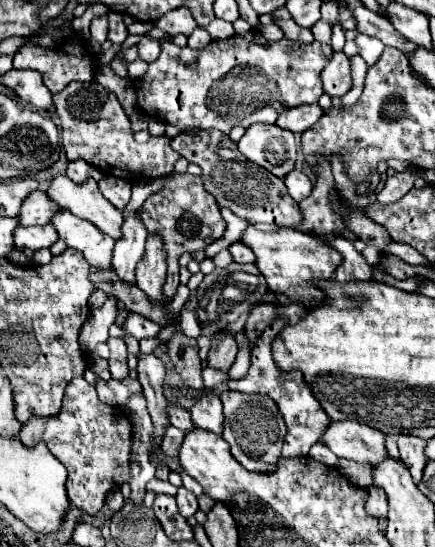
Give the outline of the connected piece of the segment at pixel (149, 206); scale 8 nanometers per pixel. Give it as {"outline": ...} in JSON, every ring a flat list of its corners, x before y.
{"outline":[[170,173,166,175,164,187,150,195,142,209,138,211,140,219,144,221,146,229,150,233,158,233,164,239,164,247,168,251,168,275,166,275,166,283,164,283,164,301,170,303,176,295,176,289,180,285,178,281,178,257,186,251,194,251,194,249,206,249,218,235,218,239,224,237,226,231,226,221,220,215,220,207,216,203,216,199,204,189,202,179,190,173]]}

